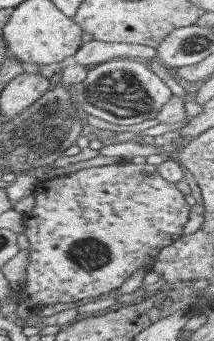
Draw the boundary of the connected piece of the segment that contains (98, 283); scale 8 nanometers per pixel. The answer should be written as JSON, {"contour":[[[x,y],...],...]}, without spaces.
{"contour":[[[119,160],[113,165],[80,169],[67,176],[37,181],[31,194],[34,207],[21,217],[23,233],[28,240],[28,258],[19,301],[35,310],[98,297],[120,287],[124,279],[139,268],[153,266],[157,252],[180,237],[190,209],[175,184],[161,179],[156,169],[146,163],[133,165]]]}

